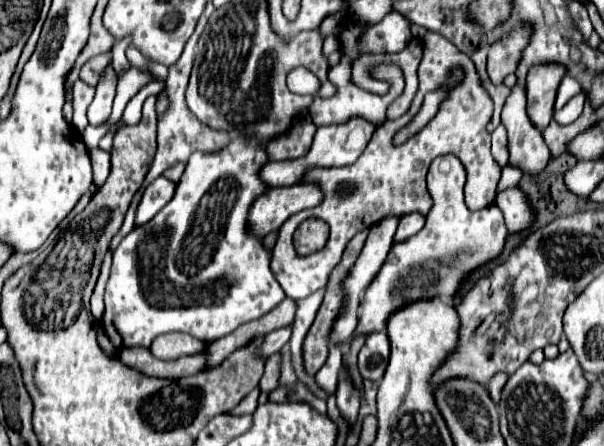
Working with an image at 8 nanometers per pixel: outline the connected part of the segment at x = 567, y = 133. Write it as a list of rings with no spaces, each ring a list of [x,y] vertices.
[[[551,122],[545,130],[543,130],[543,138],[551,150],[551,156],[557,158],[561,154],[567,152],[567,140],[575,138],[579,132],[587,130],[585,124],[569,124],[569,126],[559,126],[557,122]]]

